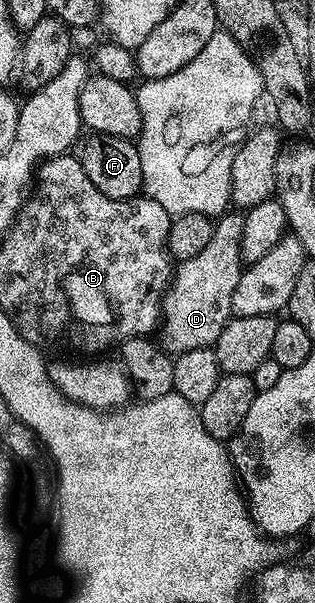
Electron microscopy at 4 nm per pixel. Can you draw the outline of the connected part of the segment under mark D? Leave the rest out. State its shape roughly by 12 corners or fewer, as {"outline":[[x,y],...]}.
{"outline":[[243,216],[177,264],[160,331],[171,352],[213,348],[244,270]]}

